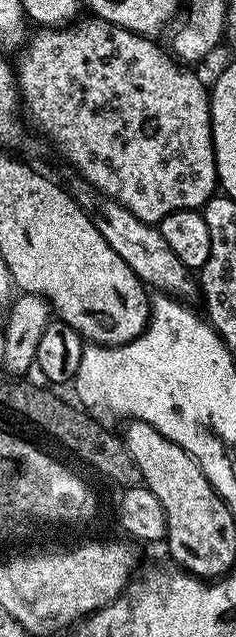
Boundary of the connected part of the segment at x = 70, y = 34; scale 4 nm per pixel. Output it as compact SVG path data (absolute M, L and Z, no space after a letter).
M87 16L87 21L75 20L65 27L42 27L29 34L30 42L21 46L16 59L16 80L18 91L25 116L29 124L47 142L54 144L54 149L79 173L81 180L104 195L119 201L136 219L151 223L161 223L165 217L172 215L172 211L185 209L201 210L211 197L215 196L218 185L218 172L214 163L214 141L210 131L210 95L207 86L202 86L202 81L193 73L193 68L183 67L165 48L162 49L149 36L133 33L102 21L99 17Z

